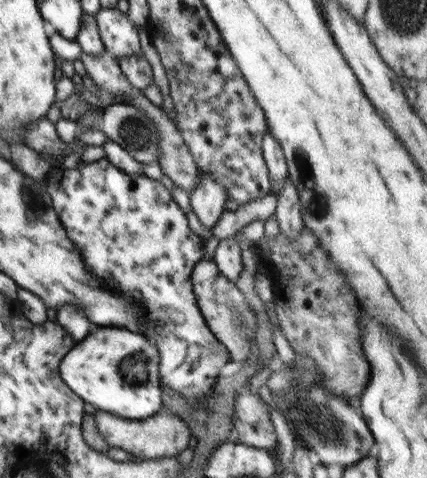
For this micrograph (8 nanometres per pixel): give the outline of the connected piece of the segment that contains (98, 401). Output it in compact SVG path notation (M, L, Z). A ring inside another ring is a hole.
M100 328L76 344L60 362L62 380L96 410L132 421L155 416L164 406L159 377L159 350L140 334Z

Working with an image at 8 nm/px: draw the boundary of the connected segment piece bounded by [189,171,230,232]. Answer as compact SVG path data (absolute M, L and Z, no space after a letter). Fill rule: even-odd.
M202 171L200 176L200 183L189 196L190 206L199 221L212 232L212 227L216 225L220 215L227 210L226 202L230 197L224 185L212 179L210 173Z

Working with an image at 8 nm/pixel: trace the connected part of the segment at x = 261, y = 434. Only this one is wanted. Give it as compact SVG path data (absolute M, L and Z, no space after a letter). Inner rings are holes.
M259 394L238 395L234 404L232 436L237 443L273 451L277 445L268 406Z

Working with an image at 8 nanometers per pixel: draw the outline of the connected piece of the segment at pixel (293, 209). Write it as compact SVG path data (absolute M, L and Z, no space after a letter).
M289 176L284 179L284 185L277 194L276 218L279 229L290 239L298 237L304 228L302 209L300 209L300 194Z

